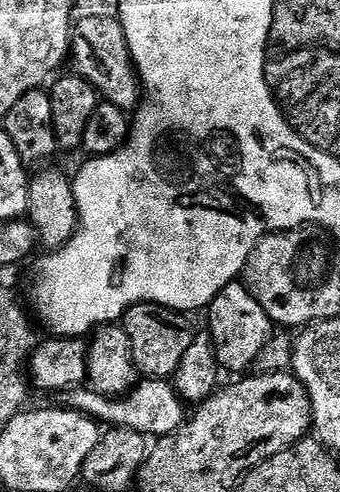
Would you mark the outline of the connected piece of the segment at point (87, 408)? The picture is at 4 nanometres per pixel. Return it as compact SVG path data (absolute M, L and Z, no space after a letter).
M166 379L139 380L128 395L117 397L106 397L104 394L94 392L90 387L79 387L69 390L64 400L69 408L75 409L77 413L83 413L86 417L94 418L103 426L131 429L147 439L172 435L188 420L187 403Z

